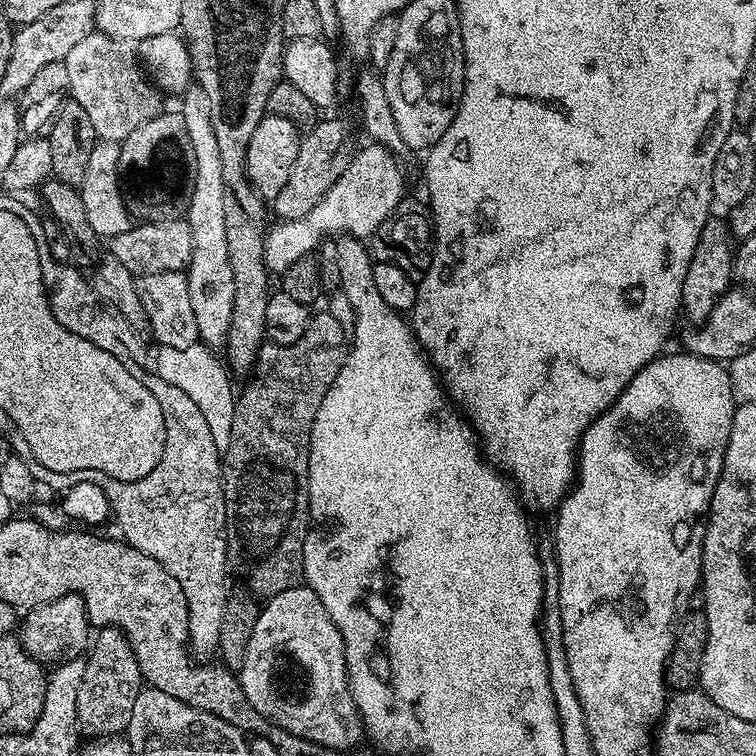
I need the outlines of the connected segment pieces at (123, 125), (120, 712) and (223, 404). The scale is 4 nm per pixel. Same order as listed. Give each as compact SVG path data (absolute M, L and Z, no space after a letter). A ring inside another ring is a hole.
M94 30L82 38L82 42L77 42L63 61L66 75L70 77L68 90L71 99L76 100L82 110L86 110L97 137L113 142L123 142L130 134L134 134L134 130L138 130L138 126L150 122L162 112L157 89L149 83L139 67L128 68L127 62L120 57L120 48L117 41Z
M102 628L95 633L84 660L86 671L82 673L82 686L78 686L78 710L76 722L81 733L88 738L116 738L127 733L130 714L134 714L134 698L138 698L142 687L142 677L138 658L130 650L130 642L116 628Z
M201 343L194 346L186 346L186 350L174 350L173 348L160 348L157 351L154 371L170 386L175 388L181 396L187 396L198 410L202 410L202 418L210 426L210 434L214 434L214 446L218 446L220 453L230 446L230 430L234 426L234 410L237 397L232 396L232 384L228 381L229 371L218 361L217 356L210 348Z

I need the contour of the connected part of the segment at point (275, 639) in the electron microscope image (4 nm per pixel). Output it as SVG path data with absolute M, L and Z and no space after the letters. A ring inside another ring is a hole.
M297 586L290 590L282 590L282 594L277 596L267 597L266 603L261 607L258 614L258 622L254 622L254 634L250 634L250 642L246 642L246 658L242 658L242 666L238 670L238 675L240 685L250 702L250 706L254 706L254 710L258 710L258 714L267 716L269 720L274 721L279 728L285 728L292 736L320 744L323 748L343 750L343 748L354 747L359 742L360 736L362 740L365 735L364 724L360 721L360 712L356 708L352 691L348 689L348 667L344 657L342 636L334 626L330 614L326 614L326 606L322 606L322 602L318 602L318 594L314 594L314 590L310 587Z

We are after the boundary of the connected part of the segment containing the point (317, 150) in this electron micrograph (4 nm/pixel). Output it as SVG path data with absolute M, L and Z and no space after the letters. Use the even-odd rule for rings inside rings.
M321 119L301 139L298 158L294 158L294 167L290 170L290 178L286 178L286 186L282 186L278 198L271 201L270 208L277 212L280 220L304 220L318 202L342 178L342 170L346 170L349 160L354 155L354 147L348 141L348 132L336 120Z

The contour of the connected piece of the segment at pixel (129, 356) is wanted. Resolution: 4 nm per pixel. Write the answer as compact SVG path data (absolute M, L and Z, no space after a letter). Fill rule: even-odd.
M49 254L41 255L40 269L44 279L44 290L48 294L48 305L57 322L78 338L94 342L94 346L106 350L106 354L114 354L114 358L118 358L118 362L122 362L122 366L126 366L130 374L137 375L142 370L142 364L136 361L135 354L128 349L128 344L124 341L125 329L116 313L105 307L100 297L93 292L89 277L83 276L79 267L68 262L59 263Z

